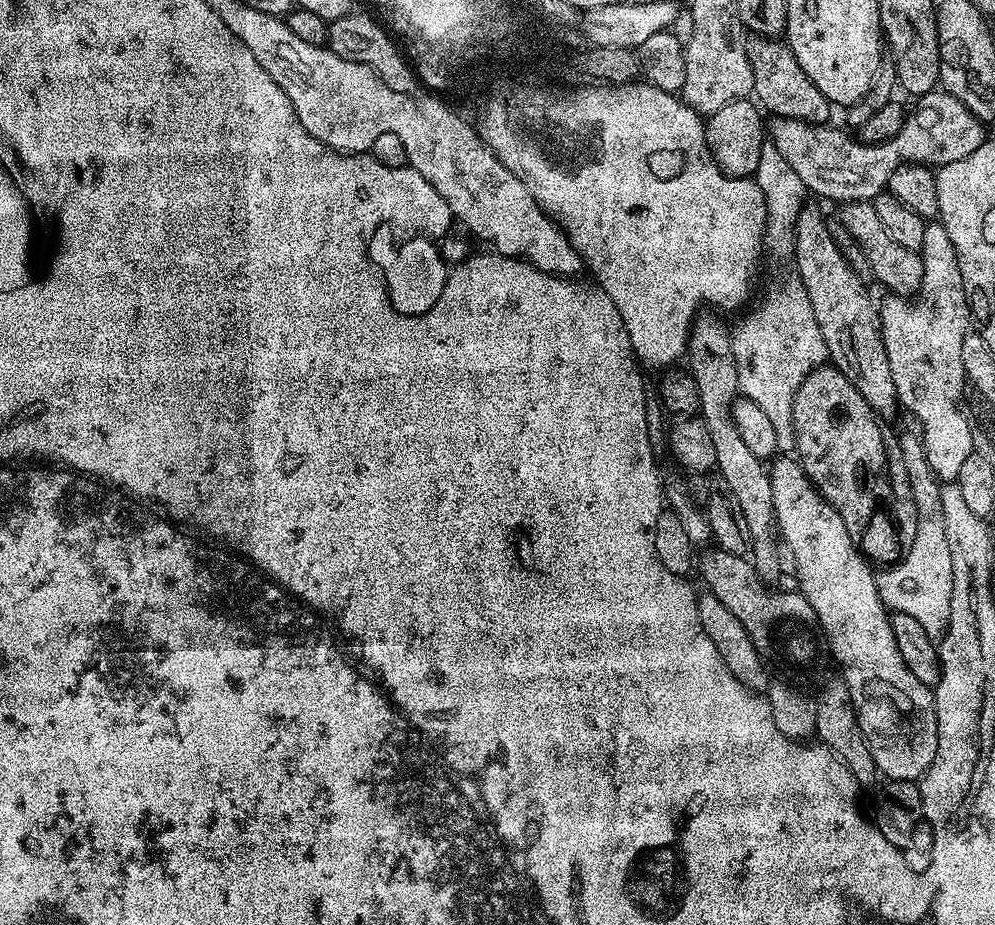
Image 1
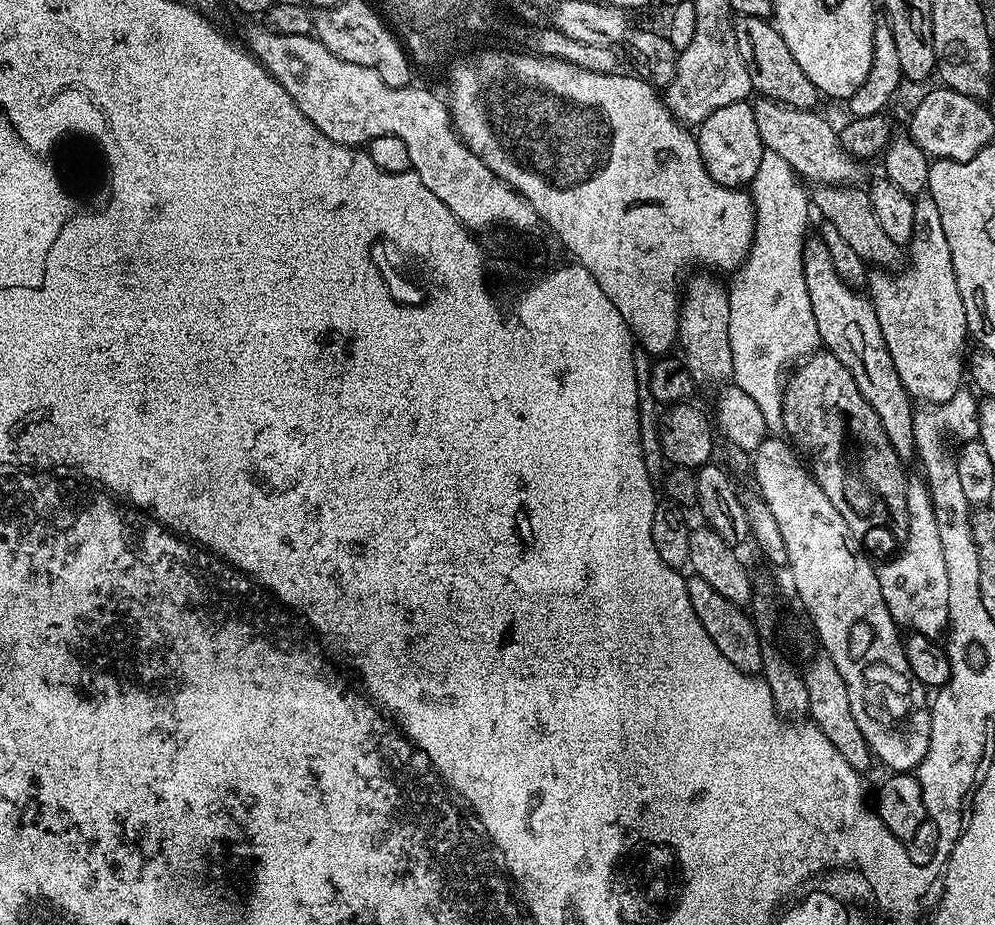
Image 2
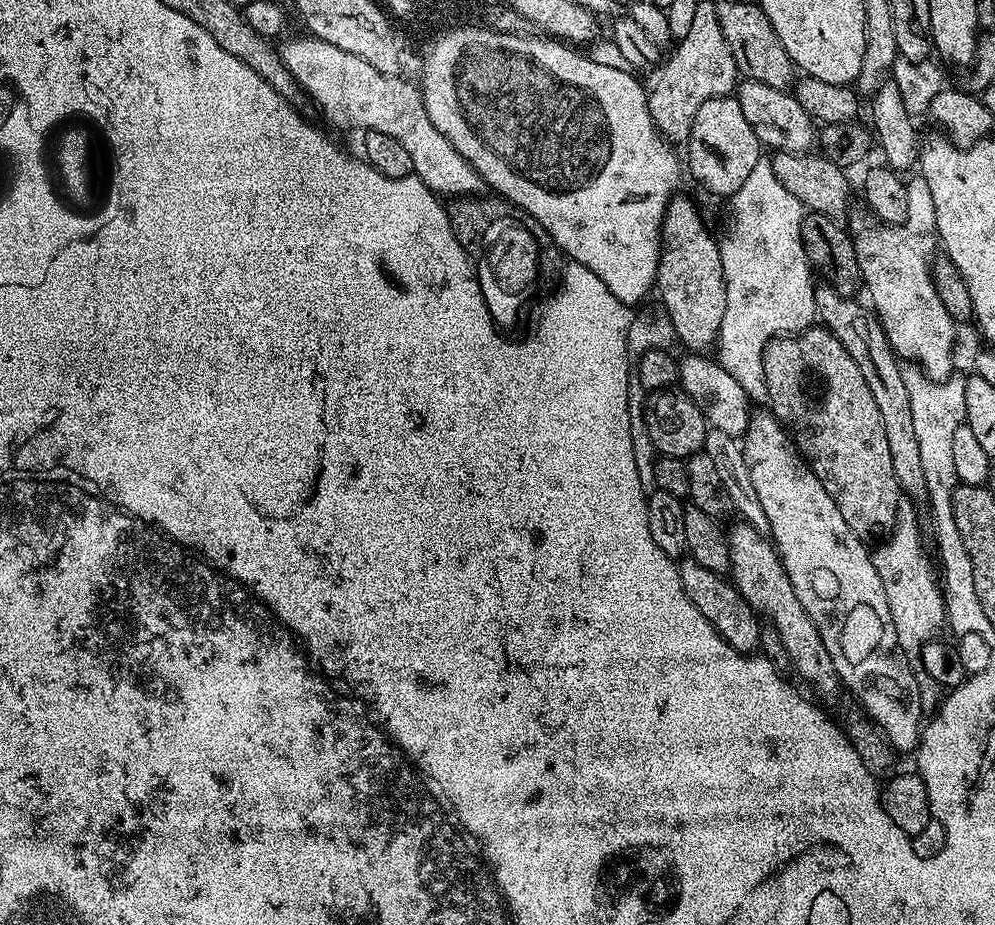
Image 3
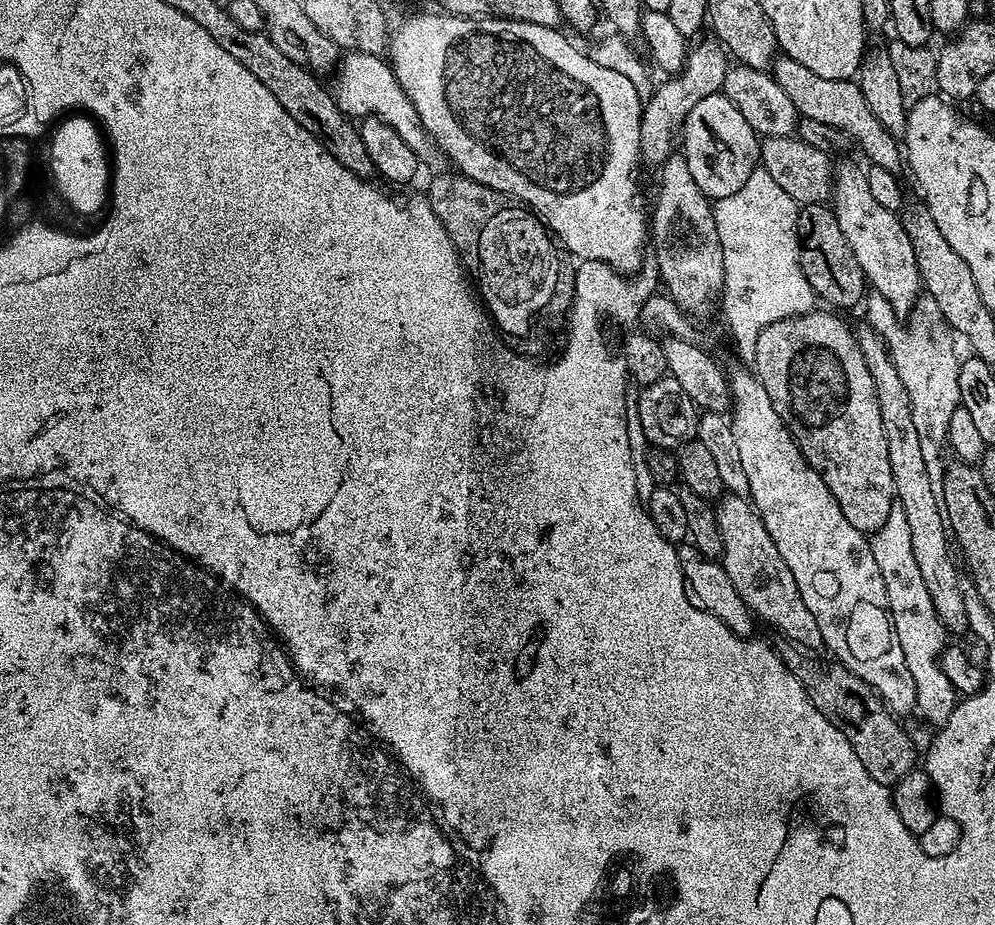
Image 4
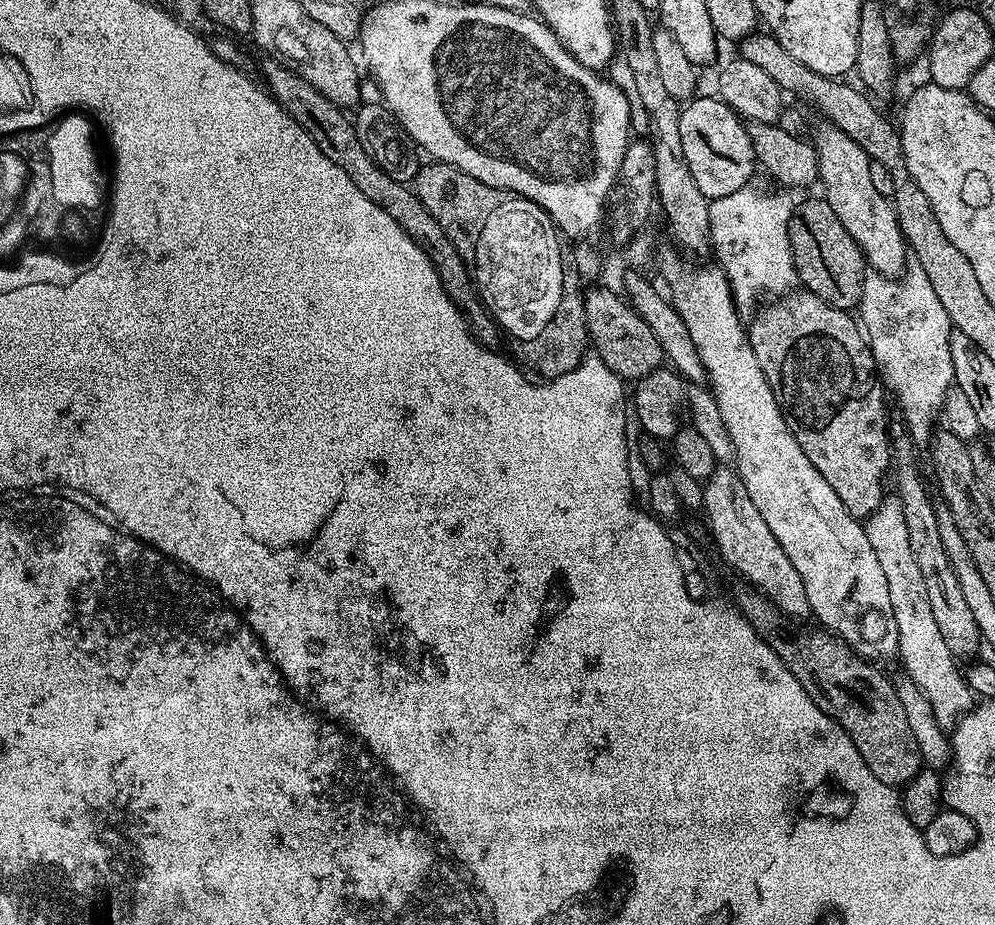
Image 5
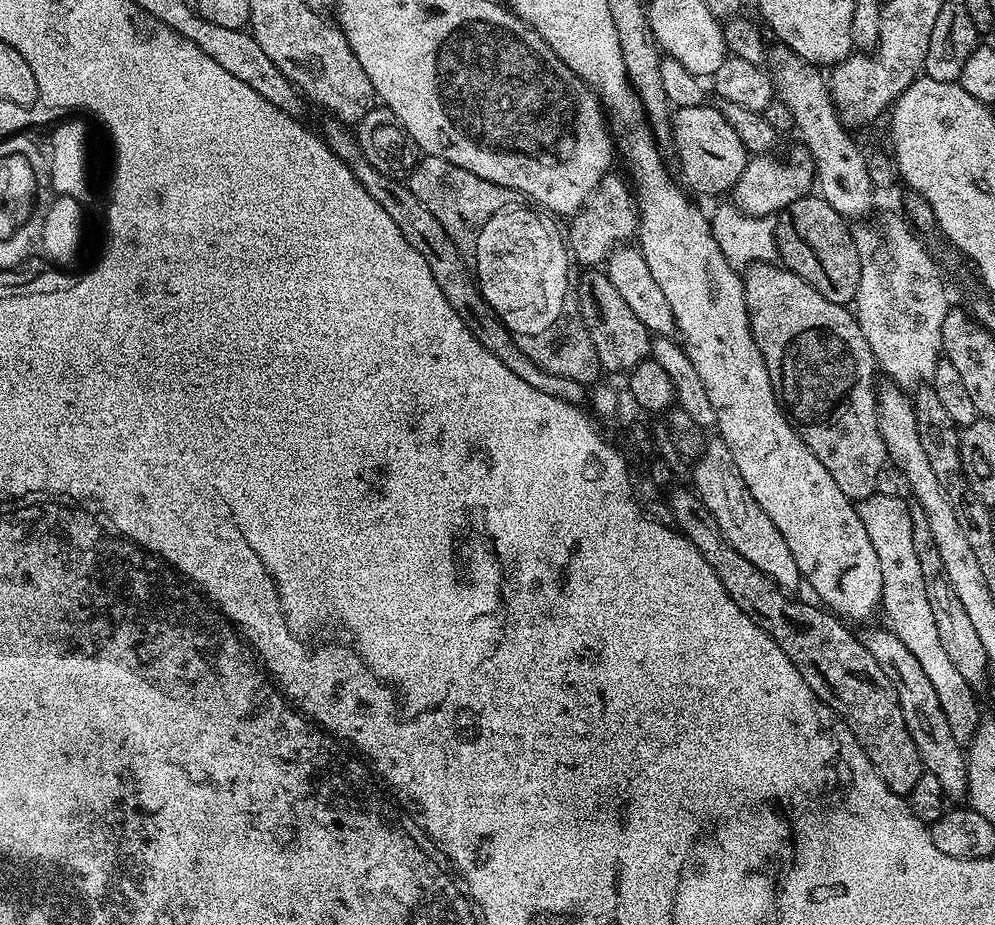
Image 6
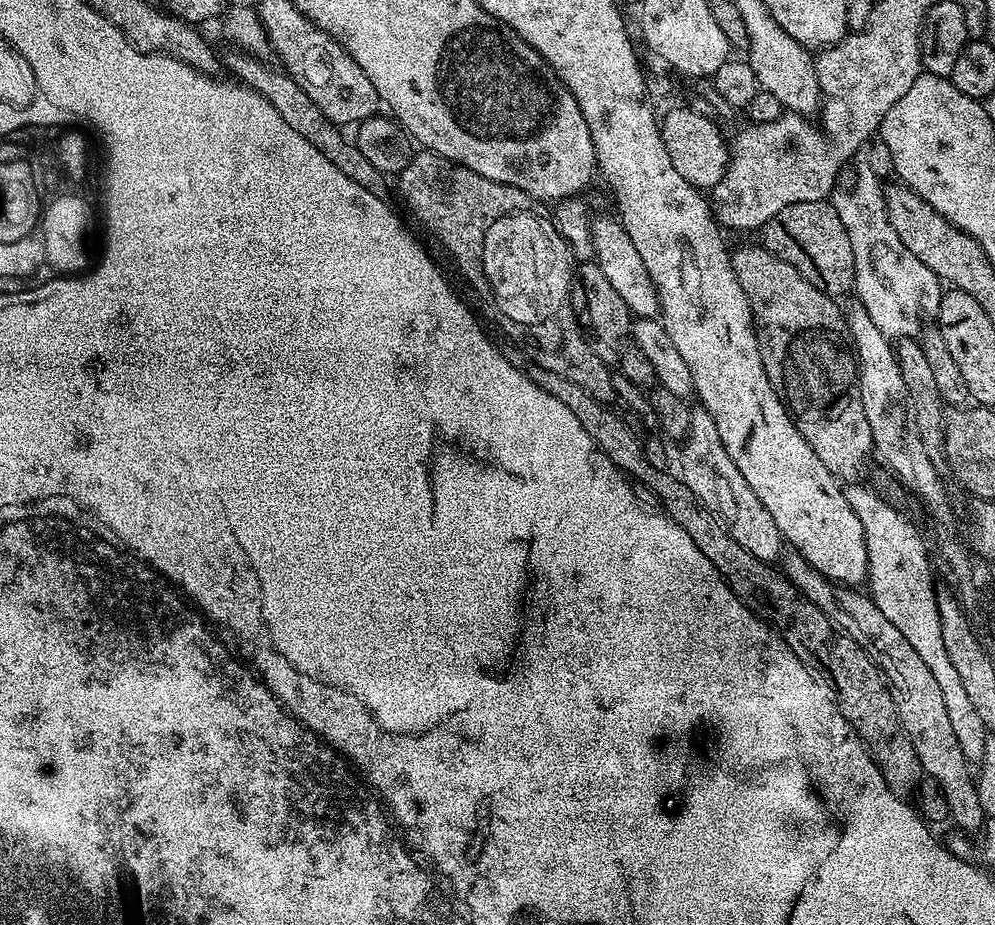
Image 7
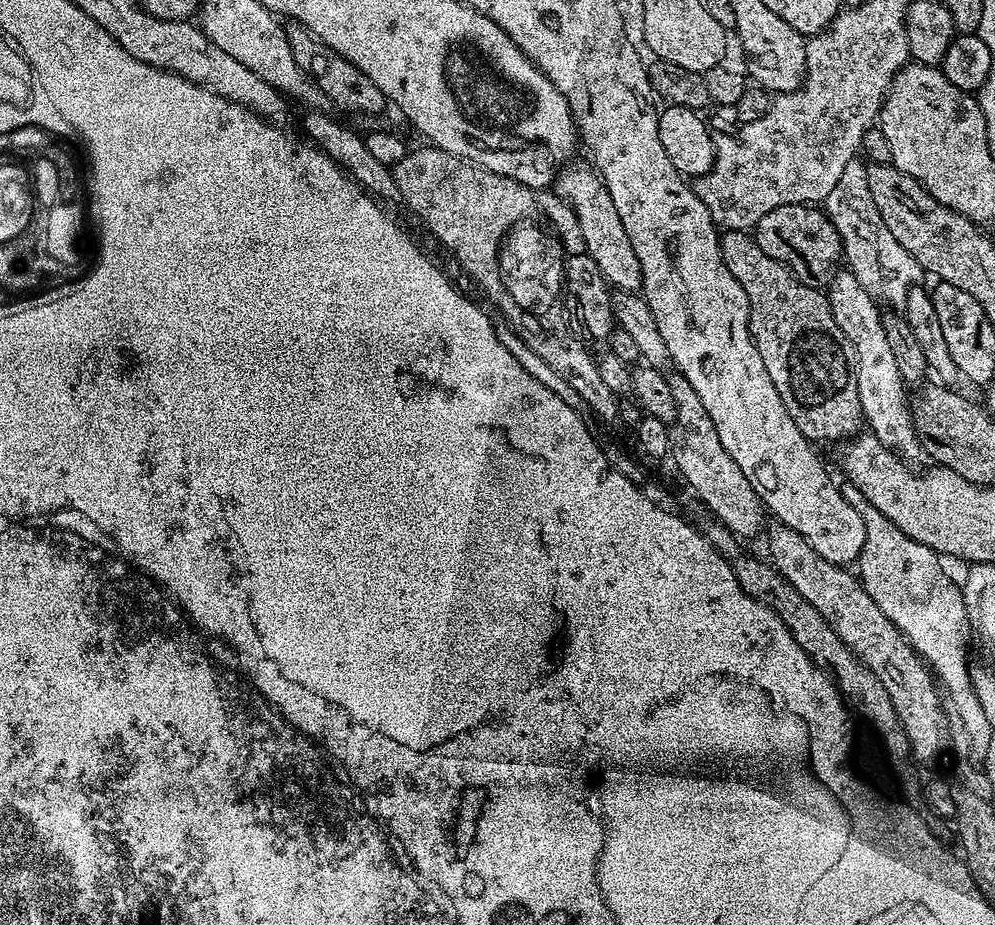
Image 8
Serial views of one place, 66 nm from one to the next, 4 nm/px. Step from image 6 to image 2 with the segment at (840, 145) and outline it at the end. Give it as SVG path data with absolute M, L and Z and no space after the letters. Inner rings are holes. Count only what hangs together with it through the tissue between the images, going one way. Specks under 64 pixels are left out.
M929 218L925 224L923 221L922 226L916 228L906 248L906 260L912 265L897 276L891 276L893 273L888 270L873 271L869 275L866 292L874 306L874 314L878 314L878 326L882 326L882 338L886 338L886 350L890 350L890 358L894 358L894 370L898 370L902 386L906 386L913 401L941 404L961 391L960 379L966 376L964 339L967 341L970 333L966 310L962 306L962 294L958 294L954 262L950 258L950 242L946 242L946 230L942 230L940 220Z

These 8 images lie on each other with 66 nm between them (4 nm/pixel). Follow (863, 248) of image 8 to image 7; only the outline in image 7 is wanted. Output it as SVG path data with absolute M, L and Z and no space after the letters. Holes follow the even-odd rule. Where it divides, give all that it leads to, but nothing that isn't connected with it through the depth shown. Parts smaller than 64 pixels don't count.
M860 158L855 164L856 185L852 192L837 191L834 203L854 250L854 292L855 295L860 295L859 307L867 310L870 322L874 322L874 326L878 326L878 330L882 330L882 334L893 341L919 337L922 331L920 315L923 312L936 313L942 295L942 282L936 277L934 270L918 262L918 258L914 258L914 254L910 254L910 250L902 246L902 238L894 234L894 226L890 226L884 205L885 189L880 188L882 180L870 170L868 161Z

